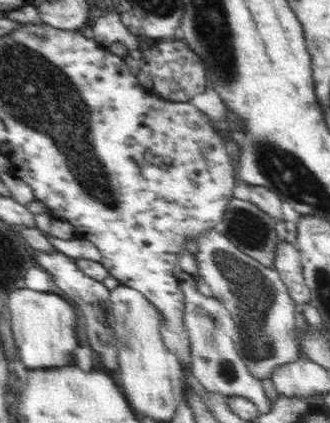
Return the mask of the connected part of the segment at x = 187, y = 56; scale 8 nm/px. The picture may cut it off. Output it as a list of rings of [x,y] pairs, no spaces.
[[[185,41],[157,42],[147,50],[146,59],[155,94],[173,102],[188,102],[196,94],[205,92],[208,85],[205,65]]]

